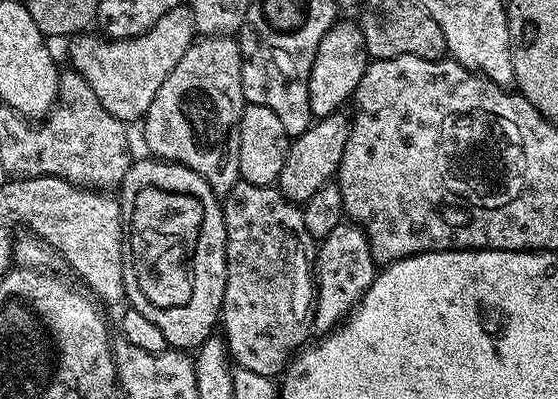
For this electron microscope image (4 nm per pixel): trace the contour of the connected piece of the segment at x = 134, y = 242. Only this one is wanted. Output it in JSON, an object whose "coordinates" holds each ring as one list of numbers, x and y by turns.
{"coordinates":[[132,160,117,197,125,230,126,300,161,330,172,350,195,351,216,332,223,312,227,282,223,207,197,171,175,161,146,160]]}

